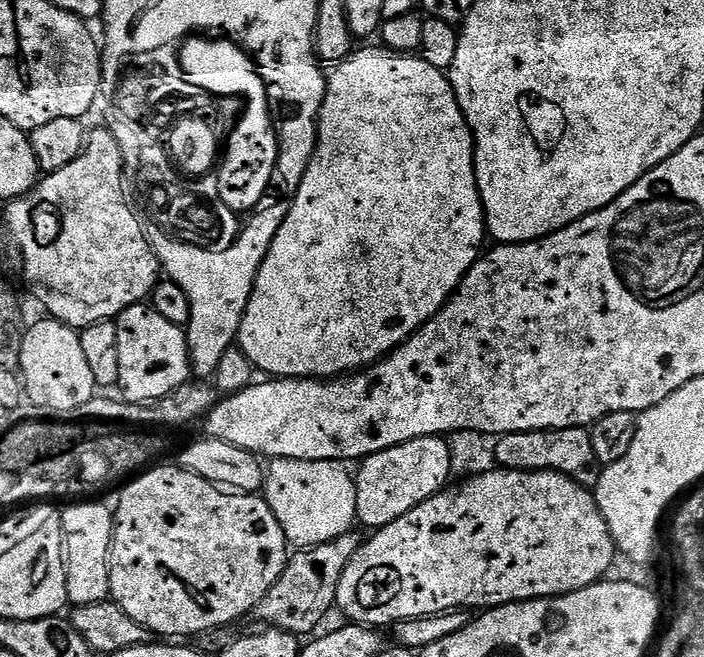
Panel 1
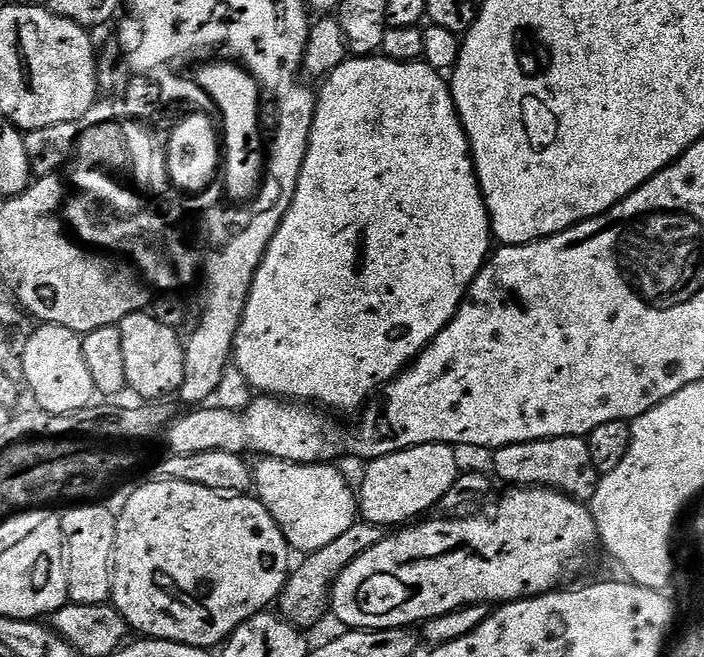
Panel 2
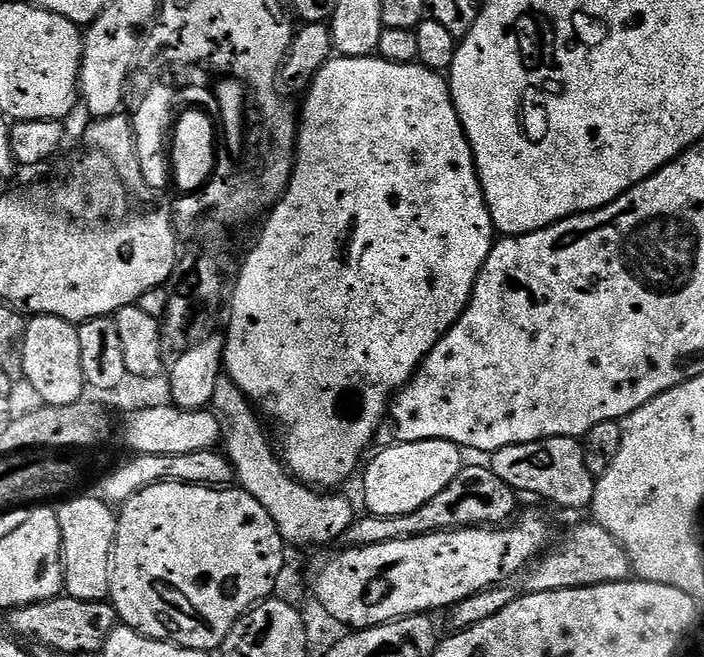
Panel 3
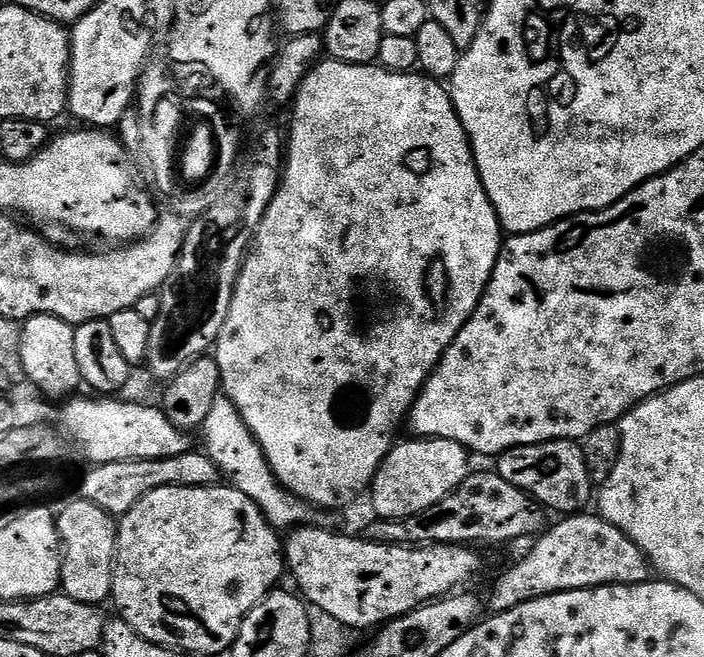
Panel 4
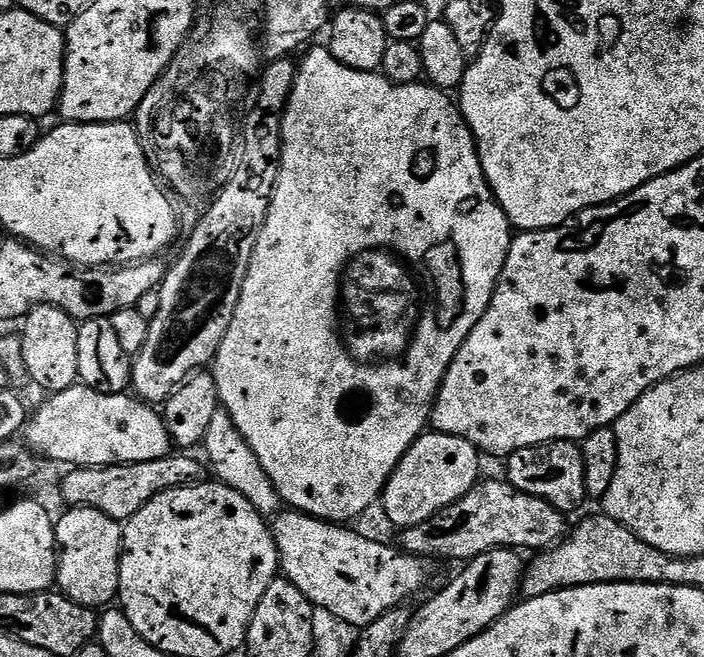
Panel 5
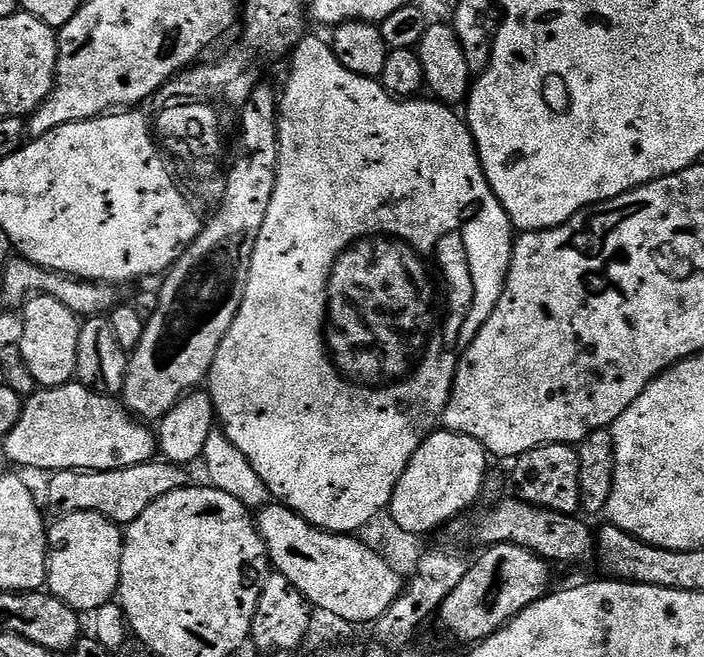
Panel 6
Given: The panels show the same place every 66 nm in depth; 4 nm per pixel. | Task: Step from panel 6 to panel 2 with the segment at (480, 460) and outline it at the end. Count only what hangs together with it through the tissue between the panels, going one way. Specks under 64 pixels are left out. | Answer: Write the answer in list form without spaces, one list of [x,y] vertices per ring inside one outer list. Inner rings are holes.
[[[419,444],[413,448],[403,448],[394,454],[371,461],[367,465],[366,480],[358,493],[358,512],[365,521],[388,526],[404,526],[415,521],[421,514],[428,514],[432,507],[439,505],[447,491],[454,486],[458,477],[456,470],[457,449],[450,444]]]

